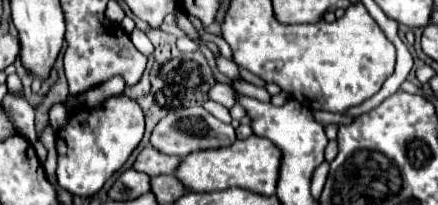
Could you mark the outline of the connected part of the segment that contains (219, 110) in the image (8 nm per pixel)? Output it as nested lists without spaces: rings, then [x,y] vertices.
[[[206,101],[204,103],[204,109],[208,109],[214,117],[218,117],[220,121],[224,121],[224,123],[230,123],[230,111],[224,107],[224,105],[220,105],[220,103],[216,103],[216,101]]]

